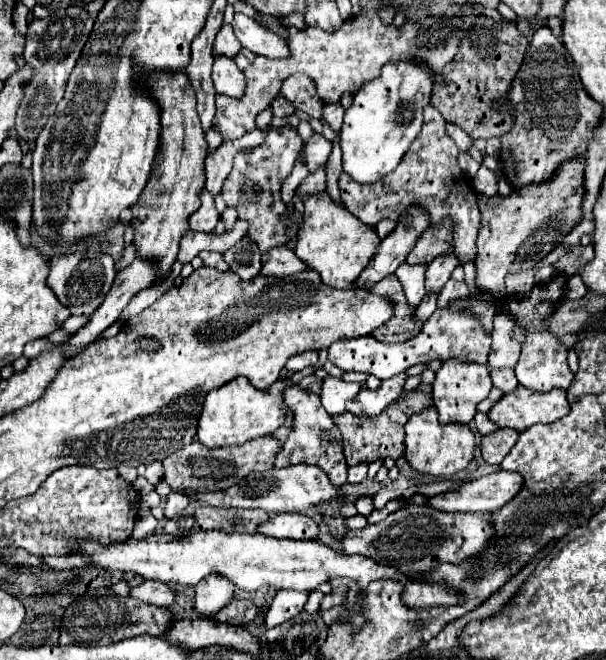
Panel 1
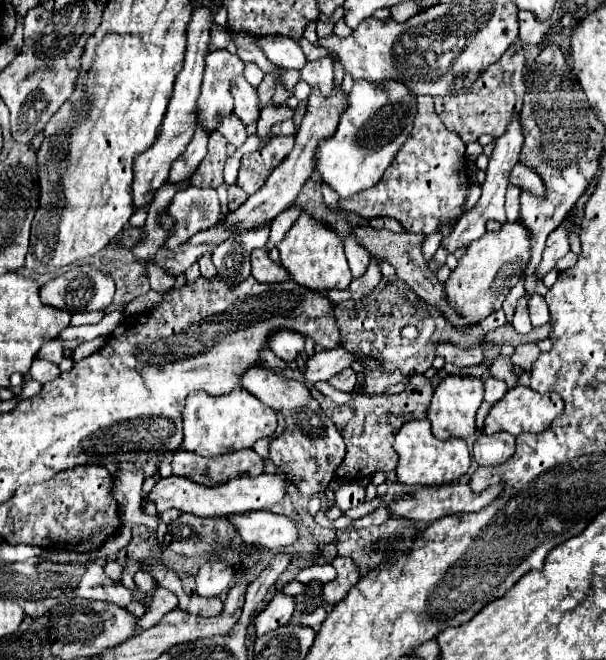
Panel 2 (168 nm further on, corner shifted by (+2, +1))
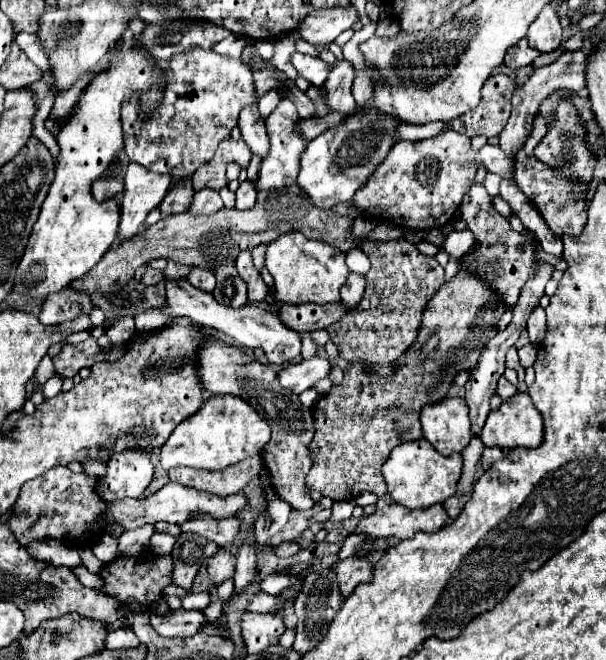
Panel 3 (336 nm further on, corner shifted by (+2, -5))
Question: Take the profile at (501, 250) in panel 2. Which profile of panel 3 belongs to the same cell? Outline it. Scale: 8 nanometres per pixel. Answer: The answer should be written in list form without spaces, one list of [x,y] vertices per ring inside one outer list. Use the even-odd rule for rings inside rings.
[[[458,273],[432,295],[428,311],[424,311],[424,323],[420,325],[420,339],[416,347],[410,347],[408,355],[400,359],[396,375],[382,379],[368,375],[364,363],[350,363],[350,367],[344,369],[344,381],[332,385],[312,407],[316,435],[312,439],[312,469],[306,475],[306,485],[334,501],[356,499],[364,491],[382,497],[386,485],[382,483],[380,469],[390,451],[404,441],[422,437],[420,409],[442,401],[456,373],[476,367],[480,351],[496,335],[504,311],[504,301],[480,279]],[[434,333],[440,339],[436,351],[422,355],[420,347],[424,347]]]

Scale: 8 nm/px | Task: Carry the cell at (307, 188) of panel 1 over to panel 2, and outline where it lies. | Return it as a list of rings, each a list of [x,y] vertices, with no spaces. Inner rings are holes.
[[[292,205],[290,209],[286,209],[282,215],[278,215],[278,217],[270,223],[272,231],[270,231],[270,243],[268,243],[266,249],[272,249],[272,247],[278,245],[278,241],[282,241],[282,237],[288,233],[288,229],[290,229],[290,227],[294,225],[294,221],[298,219],[300,211],[302,211],[300,207]]]

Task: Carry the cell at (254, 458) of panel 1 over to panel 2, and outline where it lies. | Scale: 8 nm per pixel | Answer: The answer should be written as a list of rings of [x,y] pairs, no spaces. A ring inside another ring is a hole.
[[[184,449],[174,451],[172,471],[178,477],[188,477],[200,485],[220,485],[228,479],[264,473],[264,459],[254,449],[240,449],[240,453],[224,453],[220,457],[196,457]]]

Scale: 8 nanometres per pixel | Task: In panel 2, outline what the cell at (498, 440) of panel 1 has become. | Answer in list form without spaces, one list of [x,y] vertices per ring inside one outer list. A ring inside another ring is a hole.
[[[480,433],[480,437],[474,443],[472,455],[478,465],[484,465],[484,467],[502,465],[512,457],[514,445],[516,445],[516,439],[510,433],[494,433],[494,435]]]

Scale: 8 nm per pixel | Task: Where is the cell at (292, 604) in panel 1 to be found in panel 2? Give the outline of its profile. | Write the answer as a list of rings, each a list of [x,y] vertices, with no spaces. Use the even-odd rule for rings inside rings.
[[[278,591],[274,595],[274,599],[266,605],[266,609],[256,617],[256,621],[254,621],[256,635],[260,637],[260,635],[264,635],[268,631],[274,631],[274,629],[286,625],[292,619],[294,609],[296,609],[294,597]]]

